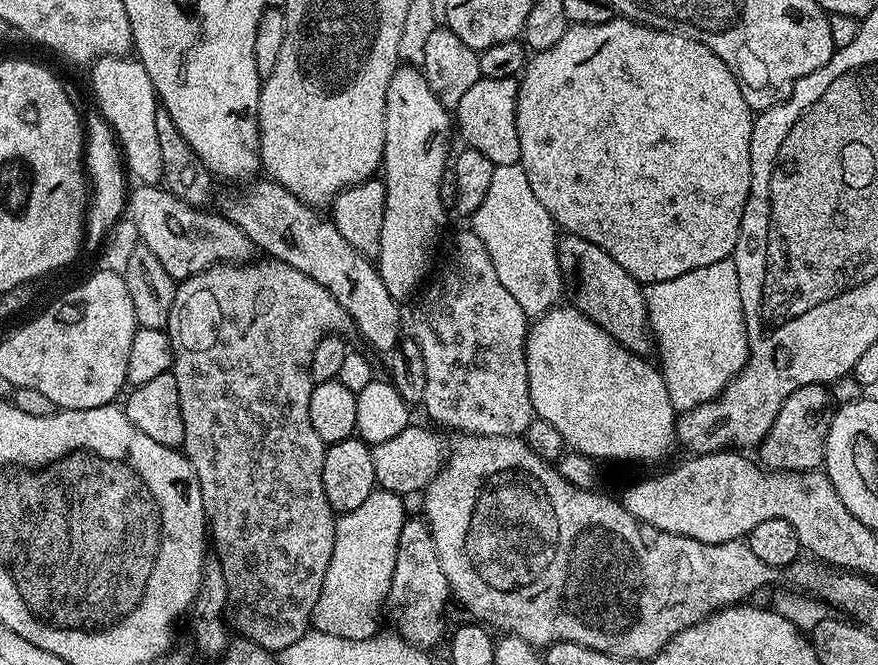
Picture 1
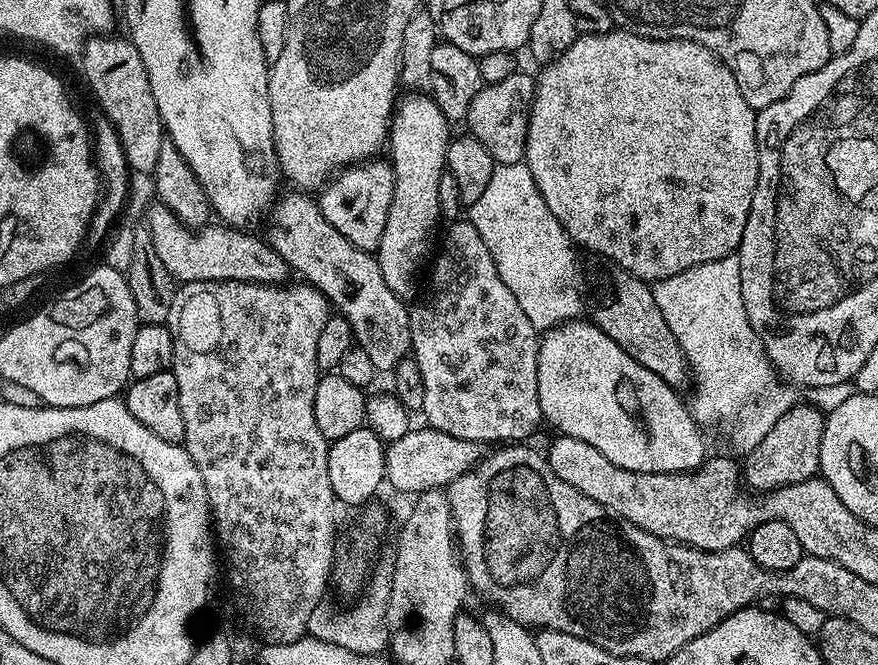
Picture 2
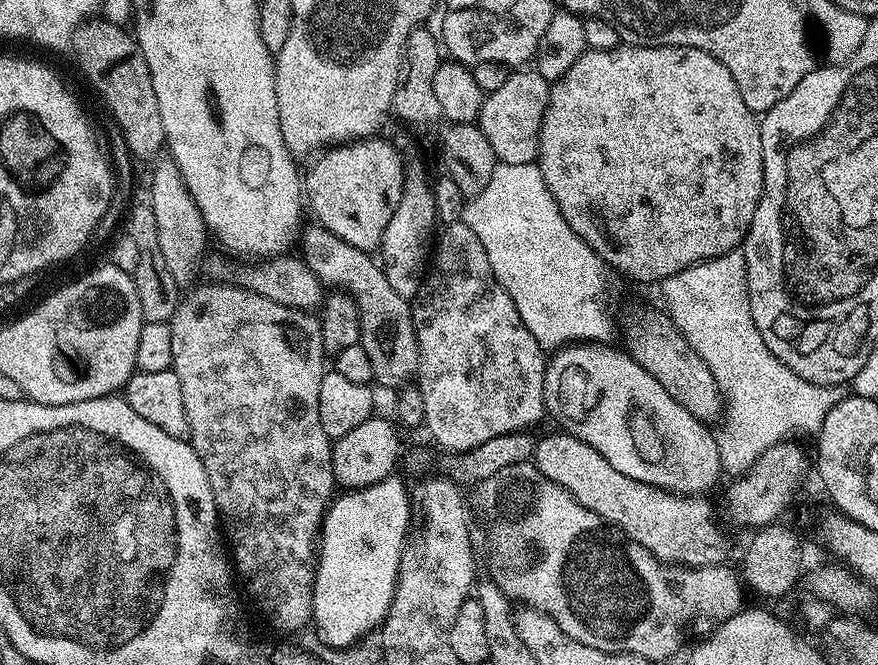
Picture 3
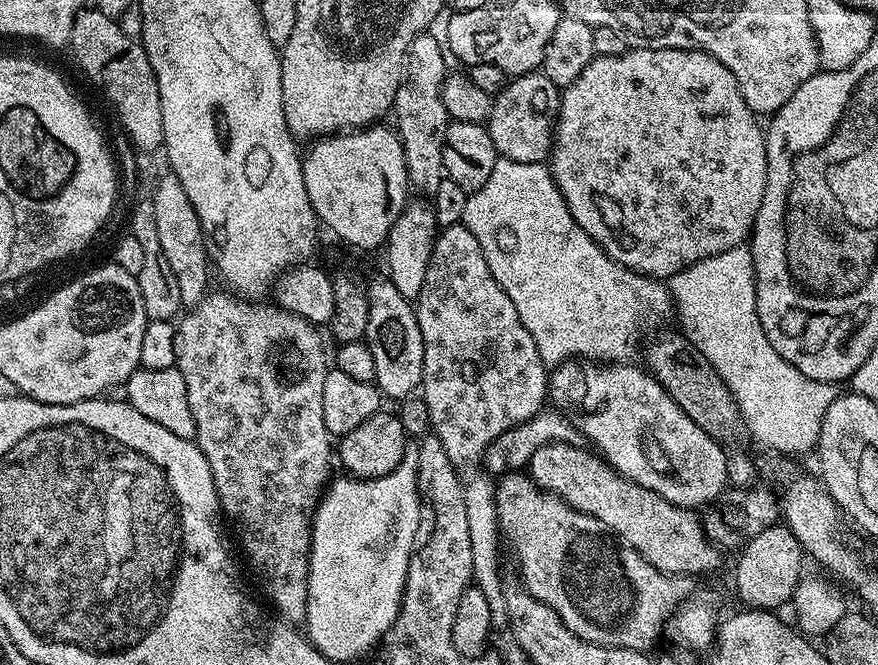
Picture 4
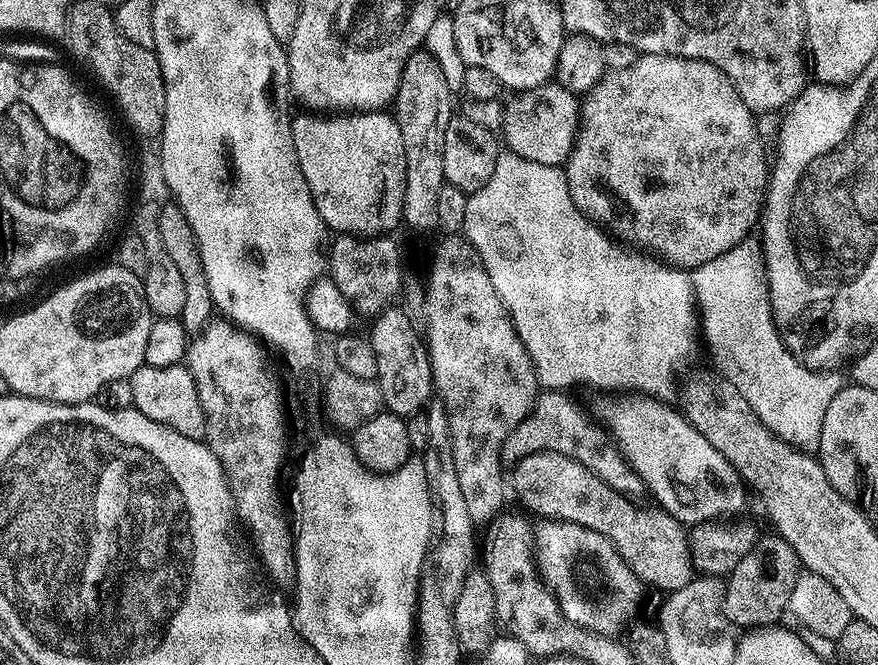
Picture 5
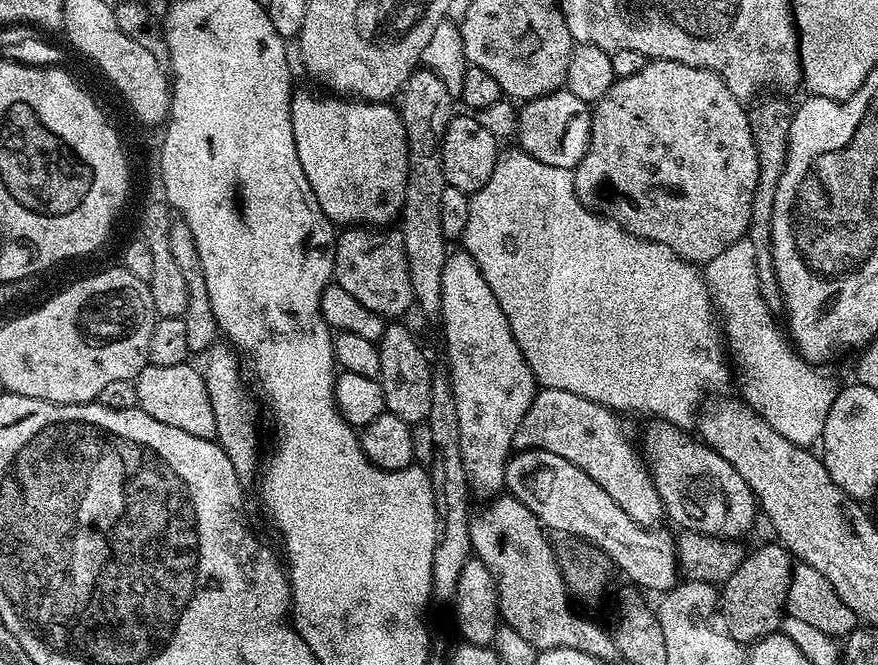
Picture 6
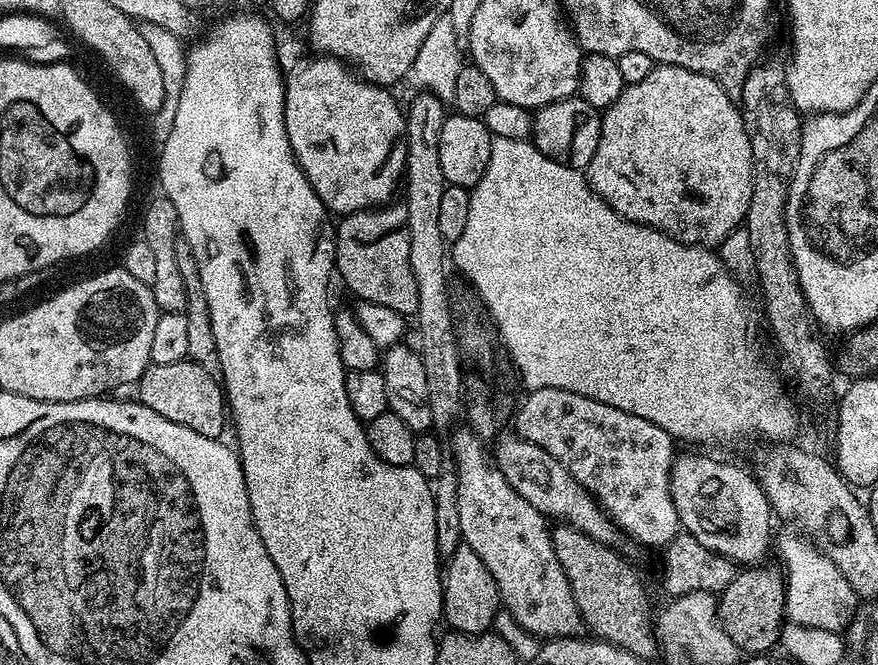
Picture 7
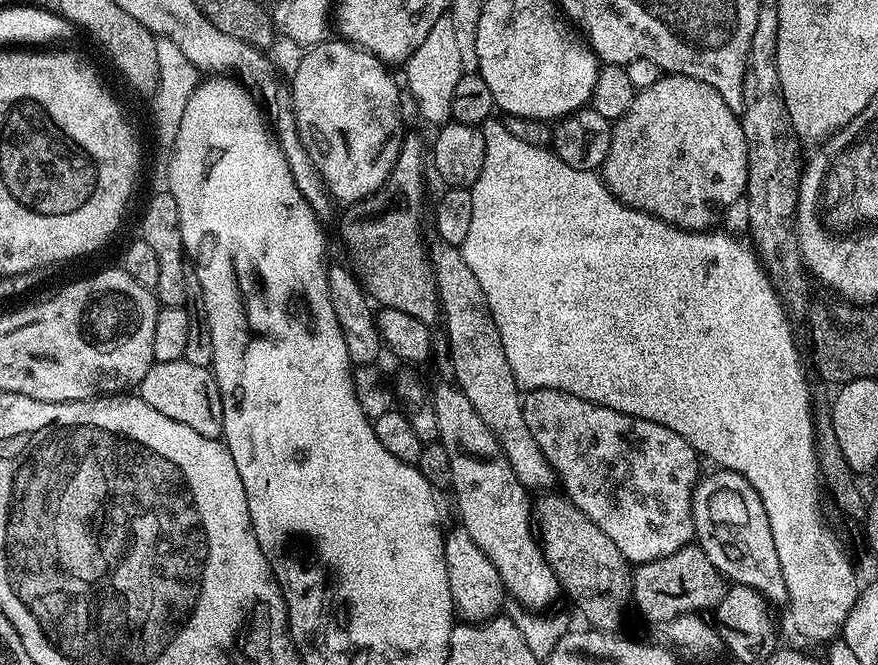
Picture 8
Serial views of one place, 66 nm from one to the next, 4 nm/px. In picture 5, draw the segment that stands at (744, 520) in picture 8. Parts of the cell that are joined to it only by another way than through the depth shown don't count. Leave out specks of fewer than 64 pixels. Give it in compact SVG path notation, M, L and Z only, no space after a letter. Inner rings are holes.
M602 394L590 412L612 437L612 443L624 455L624 461L636 471L641 485L652 491L657 505L682 525L707 525L718 516L736 512L744 504L746 485L740 476L694 430L683 411L656 400L652 394Z

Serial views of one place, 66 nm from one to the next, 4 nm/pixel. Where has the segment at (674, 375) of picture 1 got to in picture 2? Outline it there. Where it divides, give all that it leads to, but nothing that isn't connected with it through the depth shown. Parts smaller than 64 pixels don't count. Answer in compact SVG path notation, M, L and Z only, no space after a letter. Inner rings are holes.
M739 255L690 266L690 270L674 274L674 278L655 281L651 289L670 334L682 348L694 384L696 380L695 411L712 420L724 416L731 451L737 457L747 457L770 434L774 422L797 403L798 396L795 387L782 382L764 352L763 339L750 326L746 302L742 302Z

